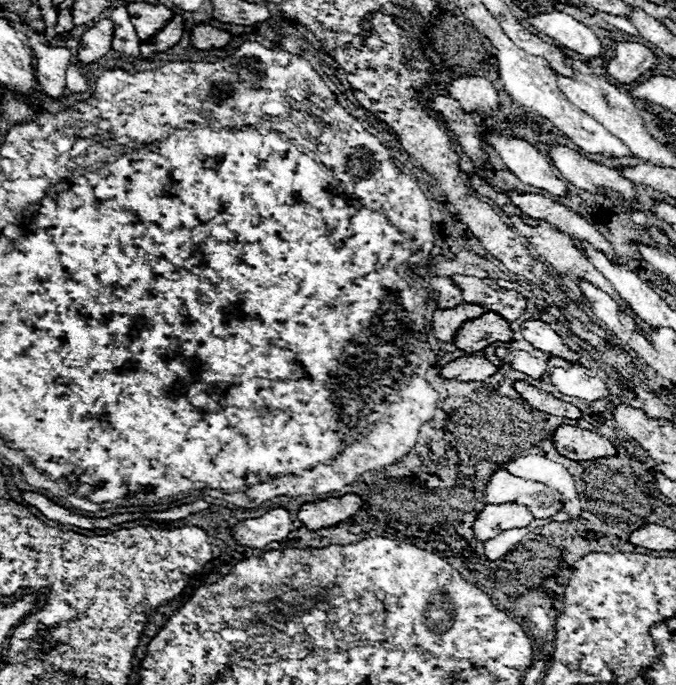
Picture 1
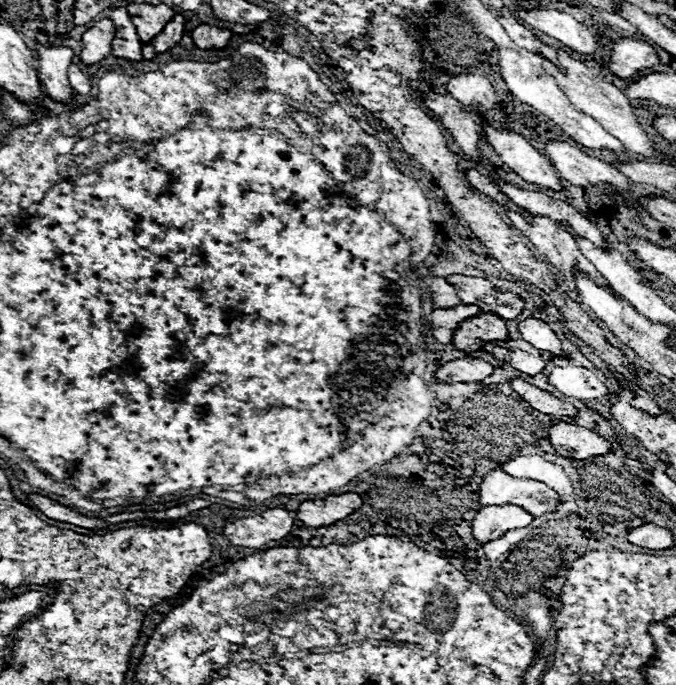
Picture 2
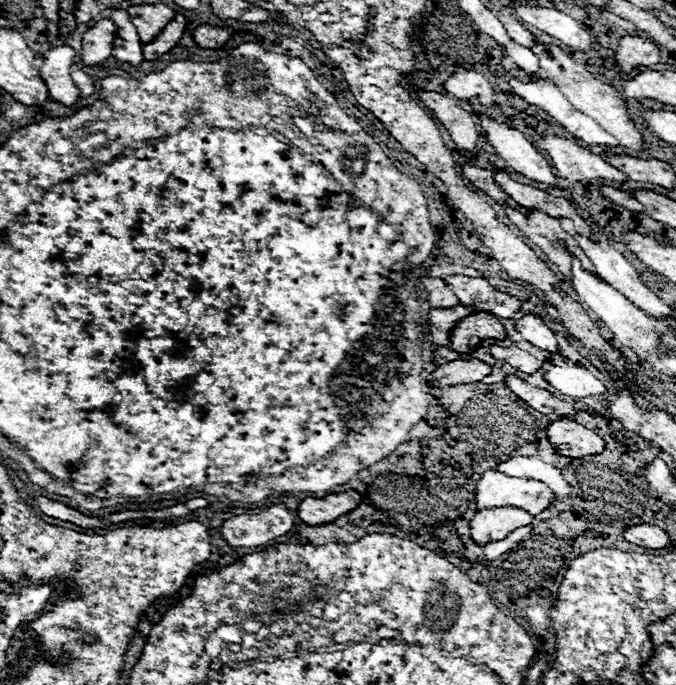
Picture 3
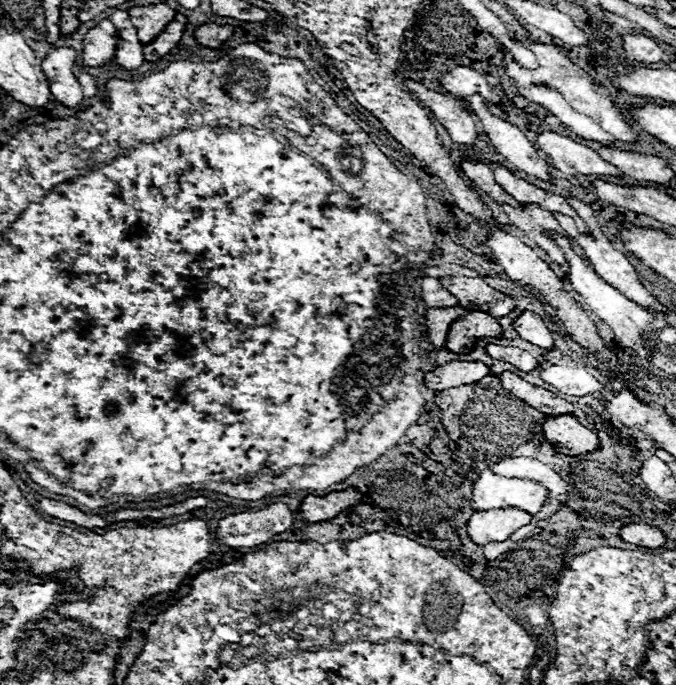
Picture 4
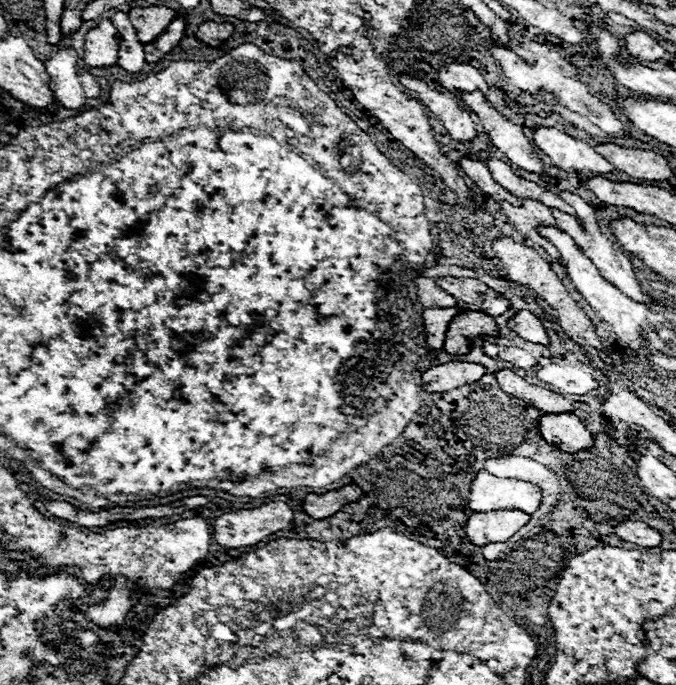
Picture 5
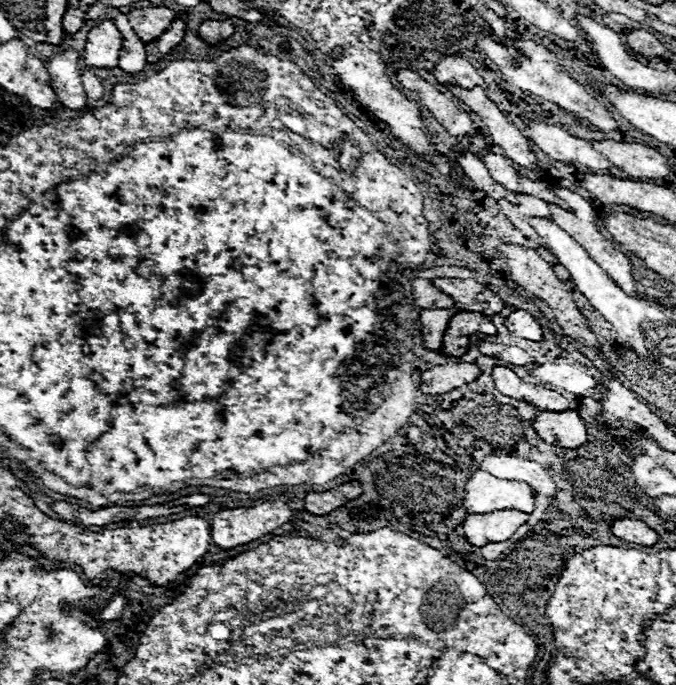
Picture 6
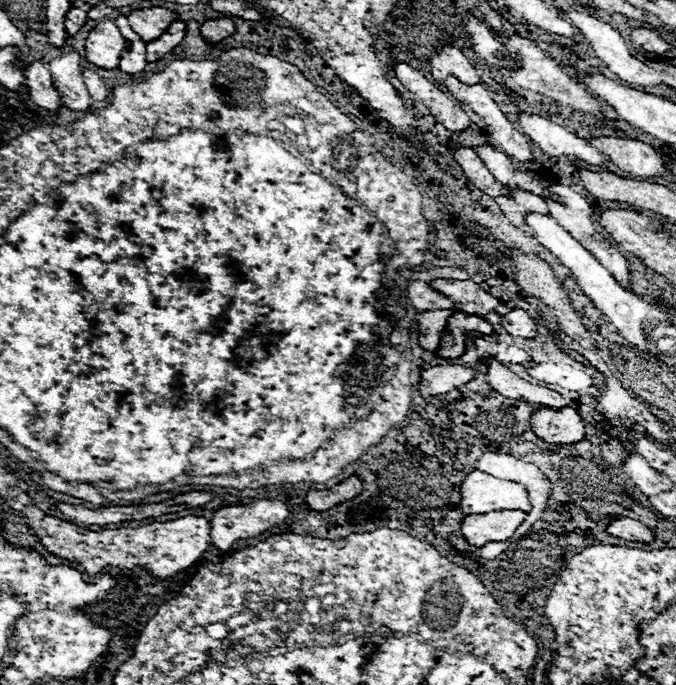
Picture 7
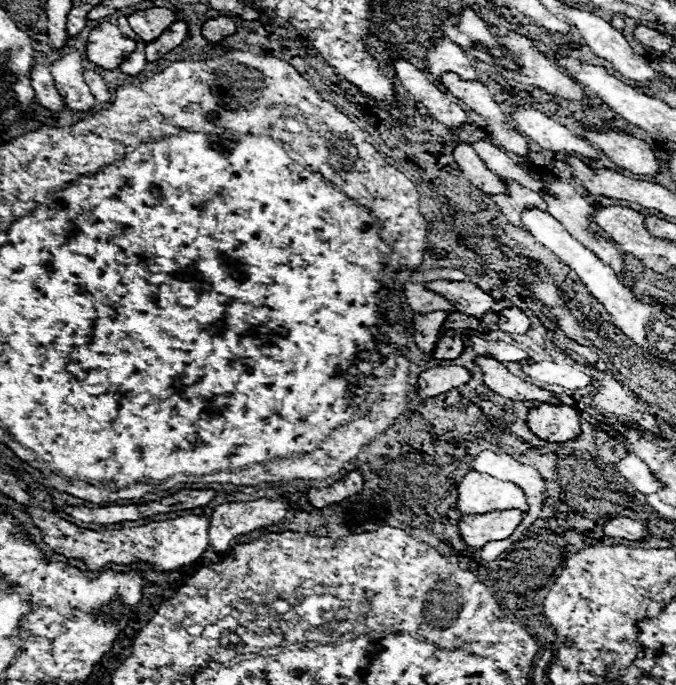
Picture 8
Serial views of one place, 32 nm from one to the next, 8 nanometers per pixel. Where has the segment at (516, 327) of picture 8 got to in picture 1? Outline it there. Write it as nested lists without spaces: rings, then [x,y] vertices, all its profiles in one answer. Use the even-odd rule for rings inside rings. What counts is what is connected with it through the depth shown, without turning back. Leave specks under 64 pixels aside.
[[[526,320],[520,324],[520,332],[526,342],[530,342],[534,348],[548,352],[552,356],[560,356],[568,362],[576,362],[578,356],[564,346],[560,336],[550,328],[550,324],[542,320]]]

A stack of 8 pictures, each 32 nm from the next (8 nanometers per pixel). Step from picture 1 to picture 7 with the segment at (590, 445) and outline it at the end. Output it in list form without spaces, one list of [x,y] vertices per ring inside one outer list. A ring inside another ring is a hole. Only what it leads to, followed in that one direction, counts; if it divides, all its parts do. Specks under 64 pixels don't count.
[[[540,406],[530,416],[532,432],[550,444],[570,444],[584,438],[582,418],[574,408],[544,408]]]

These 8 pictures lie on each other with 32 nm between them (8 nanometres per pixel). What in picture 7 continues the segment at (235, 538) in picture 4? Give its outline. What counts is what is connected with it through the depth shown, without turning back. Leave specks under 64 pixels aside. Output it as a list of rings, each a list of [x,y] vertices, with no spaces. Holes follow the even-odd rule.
[[[256,500],[252,504],[222,506],[212,516],[210,540],[218,550],[230,550],[236,540],[258,536],[286,518],[288,508],[278,500]]]

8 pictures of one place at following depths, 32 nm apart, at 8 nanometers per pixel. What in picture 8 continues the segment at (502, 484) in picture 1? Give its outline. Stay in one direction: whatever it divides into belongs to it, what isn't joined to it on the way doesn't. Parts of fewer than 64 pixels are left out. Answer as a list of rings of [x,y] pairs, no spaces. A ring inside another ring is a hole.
[[[468,472],[458,484],[456,508],[462,516],[484,514],[492,510],[520,508],[528,510],[524,492],[512,484],[480,472]]]

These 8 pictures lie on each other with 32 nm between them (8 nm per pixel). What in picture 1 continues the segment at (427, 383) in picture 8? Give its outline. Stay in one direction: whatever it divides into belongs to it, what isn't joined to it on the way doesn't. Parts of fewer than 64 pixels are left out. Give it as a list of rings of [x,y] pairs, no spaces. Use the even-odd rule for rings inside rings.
[[[464,356],[442,366],[440,376],[458,382],[480,382],[496,372],[496,366],[480,356]]]

